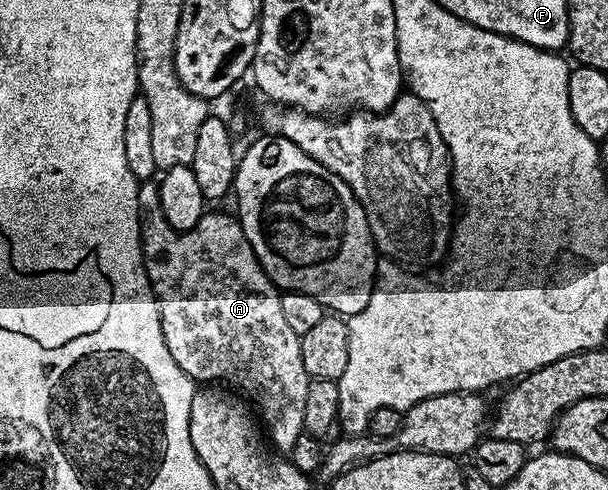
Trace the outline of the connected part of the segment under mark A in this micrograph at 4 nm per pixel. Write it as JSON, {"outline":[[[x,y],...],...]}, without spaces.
{"outline":[[[147,180],[139,187],[139,240],[143,243],[143,267],[147,269],[147,279],[151,281],[151,290],[155,293],[155,301],[159,304],[161,332],[165,336],[169,356],[173,356],[173,360],[177,360],[177,368],[181,368],[181,372],[188,374],[192,382],[196,384],[222,384],[224,387],[238,392],[248,403],[254,404],[256,407],[259,405],[260,410],[257,410],[257,414],[269,435],[270,445],[276,451],[290,452],[297,436],[303,434],[305,392],[309,381],[305,372],[305,364],[301,360],[301,344],[299,343],[301,336],[297,332],[293,332],[293,328],[289,328],[289,324],[285,321],[285,315],[281,313],[280,291],[268,278],[261,268],[257,256],[251,251],[251,245],[241,228],[238,217],[231,215],[230,218],[227,214],[207,212],[193,230],[175,230],[163,218],[158,185],[154,181]]]}

